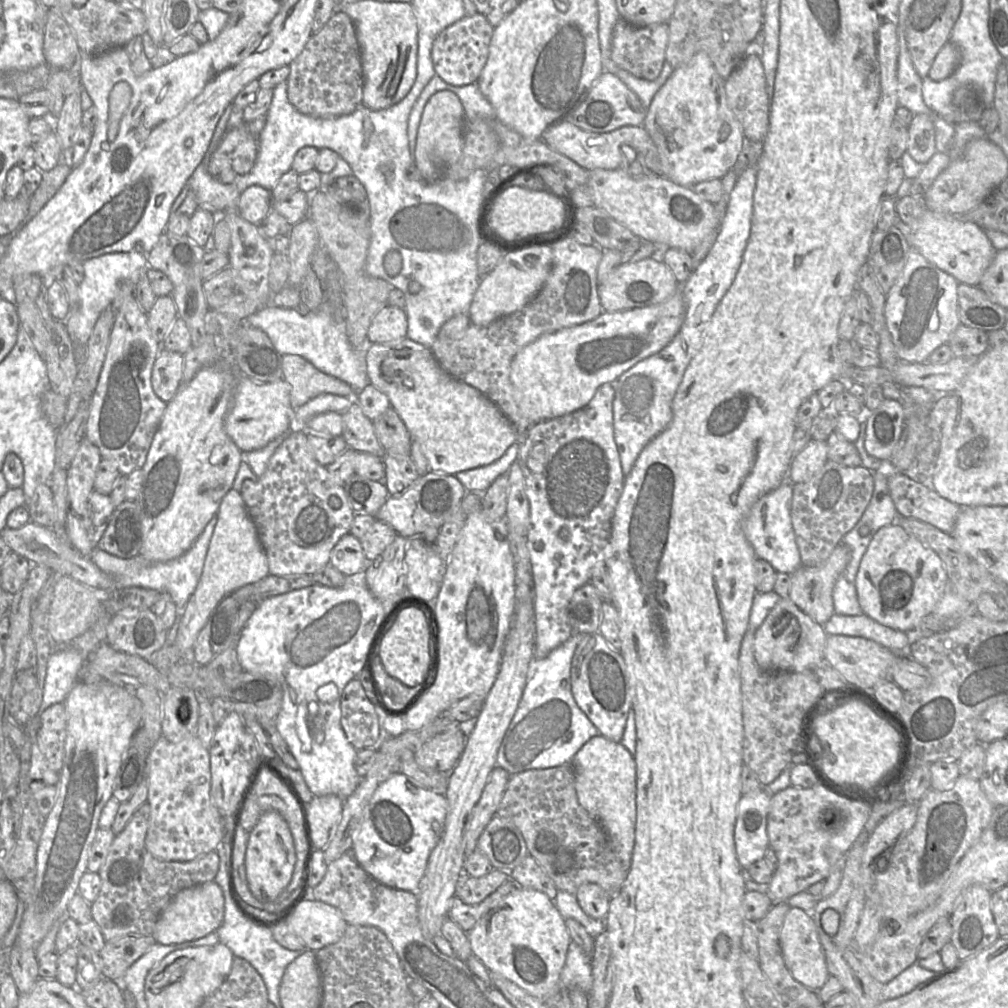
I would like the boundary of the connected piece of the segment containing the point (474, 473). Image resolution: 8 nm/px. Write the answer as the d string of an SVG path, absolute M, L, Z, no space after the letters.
M518 442L512 444L495 462L454 474L467 492L484 493L500 476L506 475L518 457Z

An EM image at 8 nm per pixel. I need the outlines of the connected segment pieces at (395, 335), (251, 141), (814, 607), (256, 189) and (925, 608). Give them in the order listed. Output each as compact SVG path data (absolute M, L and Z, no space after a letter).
M386 305L373 317L368 329L369 343L396 342L407 335L407 314L404 308Z
M245 123L228 130L217 149L212 153L208 172L213 177L224 170L244 175L253 168L258 152L258 139L247 129Z
M839 543L829 555L828 559L818 567L800 566L790 575L788 598L814 621L824 625L835 613L833 604L833 587L845 570L851 558L851 549L844 543Z
M259 185L245 189L239 199L238 212L250 223L260 223L272 210L271 191Z
M895 522L873 536L860 561L855 585L863 614L890 628L910 631L934 609L948 589L948 578L938 554Z

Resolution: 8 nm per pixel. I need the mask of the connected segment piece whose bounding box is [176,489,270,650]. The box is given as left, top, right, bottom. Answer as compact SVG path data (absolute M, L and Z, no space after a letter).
M230 489L227 492L218 509L217 519L199 583L183 610L179 611L181 620L176 645L181 650L193 648L210 614L225 596L270 574L268 559L256 526L248 514L239 491Z

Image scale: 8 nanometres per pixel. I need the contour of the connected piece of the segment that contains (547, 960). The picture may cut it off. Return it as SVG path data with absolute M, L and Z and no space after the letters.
M523 887L505 896L466 932L473 954L489 971L543 999L560 983L572 940L554 901L543 892Z

